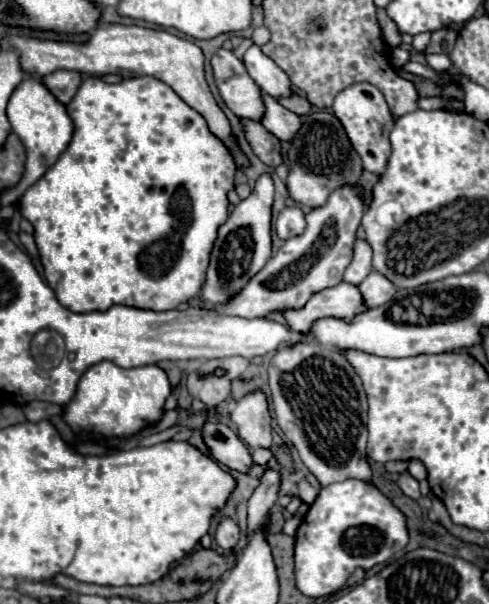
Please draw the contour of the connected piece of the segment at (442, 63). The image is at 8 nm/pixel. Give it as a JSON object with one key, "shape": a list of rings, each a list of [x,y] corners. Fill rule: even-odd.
{"shape":[[[426,54],[426,62],[434,70],[444,70],[448,68],[448,56],[446,54]]]}

